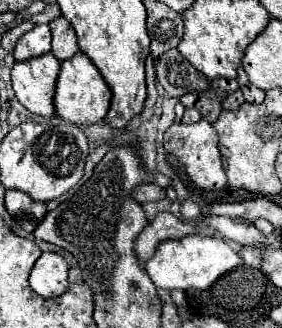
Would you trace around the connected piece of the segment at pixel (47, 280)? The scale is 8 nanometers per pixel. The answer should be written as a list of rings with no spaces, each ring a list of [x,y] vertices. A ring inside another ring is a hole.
[[[43,253],[33,265],[33,271],[29,275],[29,285],[43,299],[59,297],[69,287],[67,269],[69,267],[61,255]]]

